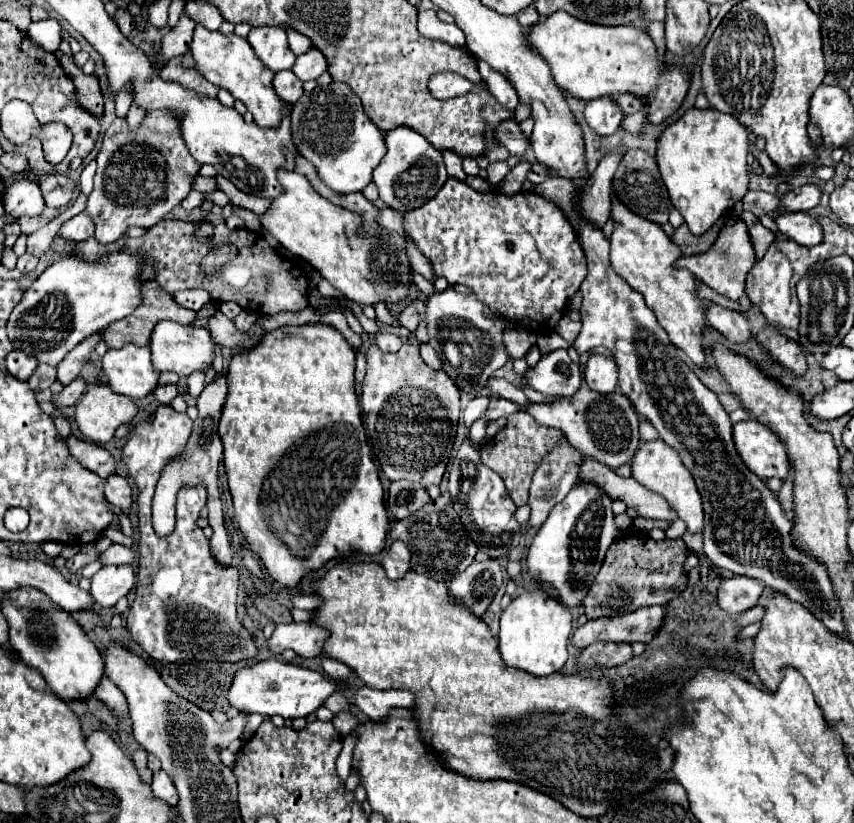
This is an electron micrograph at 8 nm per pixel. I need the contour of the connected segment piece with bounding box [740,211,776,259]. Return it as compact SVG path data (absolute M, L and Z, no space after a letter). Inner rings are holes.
M750 211L740 213L740 219L744 219L744 221L746 221L746 225L748 225L750 239L752 239L754 251L756 251L756 257L758 257L758 259L762 259L762 257L764 257L764 253L766 253L766 249L774 243L776 233L774 233L774 231L770 231L770 229L766 229L766 227L758 221L758 217L756 217L754 213L750 213Z

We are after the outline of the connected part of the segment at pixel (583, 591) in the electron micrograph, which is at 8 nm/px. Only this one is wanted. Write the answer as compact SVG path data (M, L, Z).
M574 485L568 497L552 509L548 521L538 529L526 557L528 577L536 585L550 585L558 593L558 601L568 609L578 607L588 595L614 537L612 501L594 485Z

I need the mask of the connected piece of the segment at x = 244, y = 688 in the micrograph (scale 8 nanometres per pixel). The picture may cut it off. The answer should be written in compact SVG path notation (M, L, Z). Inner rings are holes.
M266 659L236 671L232 685L228 689L228 703L244 713L260 715L280 715L284 719L298 719L314 713L326 697L338 689L336 683L322 677L316 671L282 663L278 659Z

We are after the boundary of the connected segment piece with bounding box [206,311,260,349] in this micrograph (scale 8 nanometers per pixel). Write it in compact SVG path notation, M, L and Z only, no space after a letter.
M214 311L210 317L208 317L208 323L206 323L214 343L218 345L224 345L224 347L238 347L242 345L244 349L252 347L258 343L260 337L248 337L246 333L240 333L236 327L234 327L234 321L230 321L228 317L224 317L220 311Z

